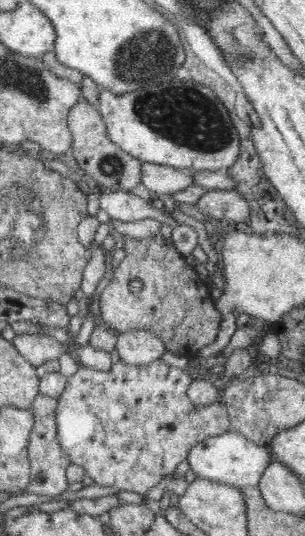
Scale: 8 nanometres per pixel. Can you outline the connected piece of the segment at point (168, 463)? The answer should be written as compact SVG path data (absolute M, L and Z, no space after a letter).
M161 360L151 361L146 365L134 366L124 364L123 362L115 362L107 372L79 366L77 372L68 377L66 387L57 398L56 431L58 446L69 455L70 464L81 467L86 472L86 476L93 478L95 485L113 486L120 490L145 494L148 490L157 486L163 476L172 474L177 465L185 460L189 449L194 444L197 444L198 441L202 441L204 438L210 436L219 436L221 433L232 429L227 409L219 405L219 402L208 405L197 405L188 397L187 389L192 379L185 369L177 368Z

